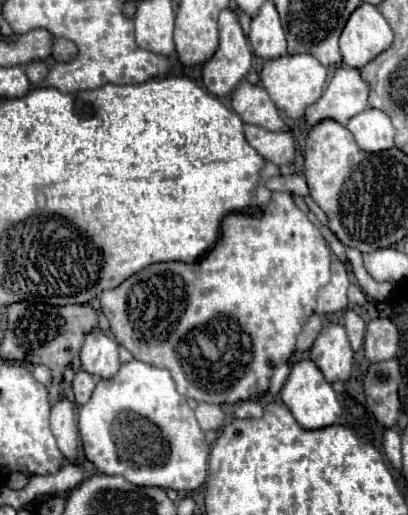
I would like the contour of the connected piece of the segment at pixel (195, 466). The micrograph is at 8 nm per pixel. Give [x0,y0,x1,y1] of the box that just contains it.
[79,360,211,492]

